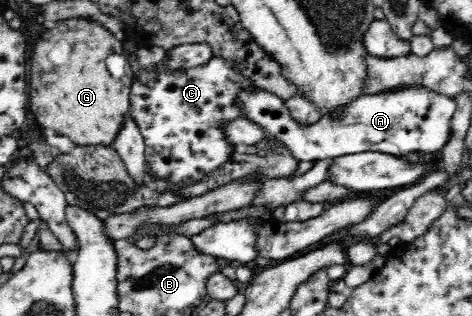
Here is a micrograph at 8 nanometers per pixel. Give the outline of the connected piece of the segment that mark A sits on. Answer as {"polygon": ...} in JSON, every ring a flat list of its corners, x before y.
{"polygon":[[424,87,360,96,352,100,340,116,320,117,312,126,301,126,294,121,285,101,263,89,240,92,237,103,244,109,244,117,260,125,268,136,282,142,298,162,331,160,358,152,384,152,406,157,417,151,422,157,436,158,450,140,451,120,456,112,456,100]]}

